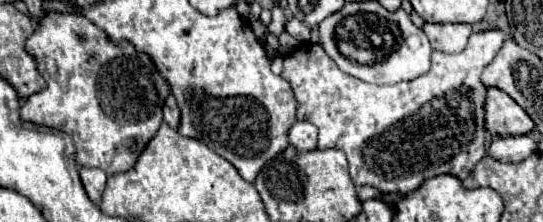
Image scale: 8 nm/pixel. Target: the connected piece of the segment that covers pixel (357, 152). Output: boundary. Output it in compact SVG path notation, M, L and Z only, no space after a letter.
M497 29L473 33L461 53L449 55L433 51L433 65L429 73L397 85L371 85L361 79L353 79L325 55L321 45L305 43L299 45L293 53L285 55L281 77L291 83L291 89L295 93L297 119L309 121L319 129L319 149L333 147L347 155L349 173L357 187L371 185L379 191L405 195L419 189L425 179L443 173L465 179L471 169L485 157L483 105L487 89L481 83L481 73L493 61L503 41L505 33Z

